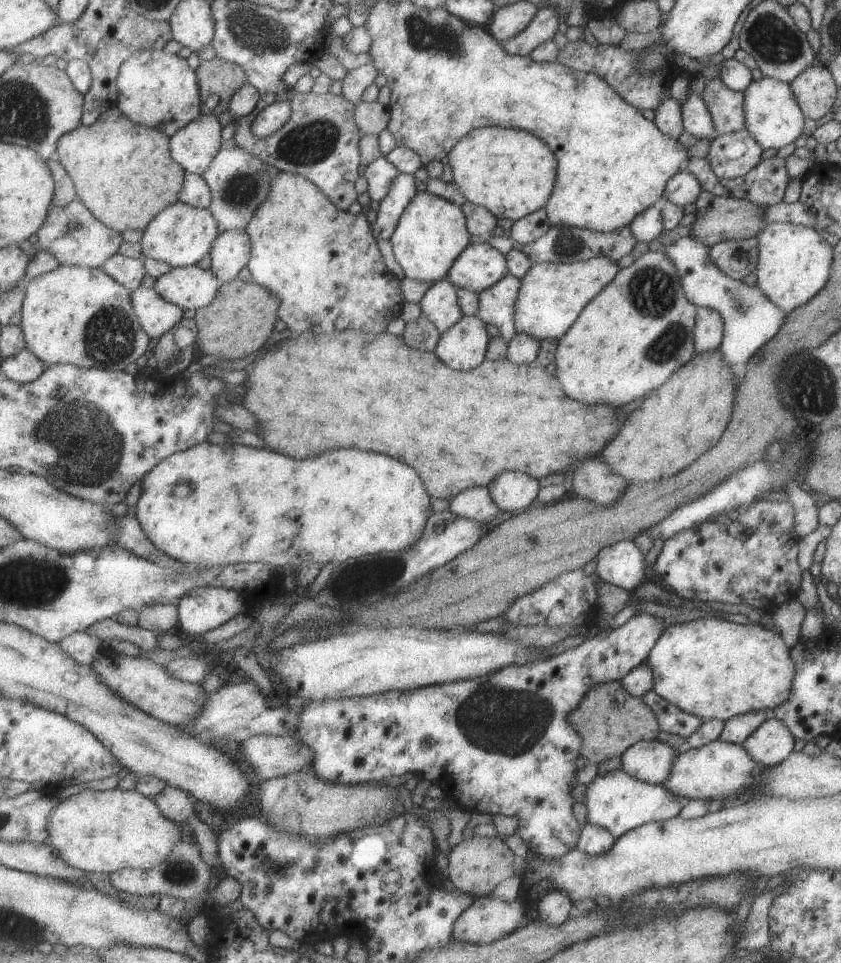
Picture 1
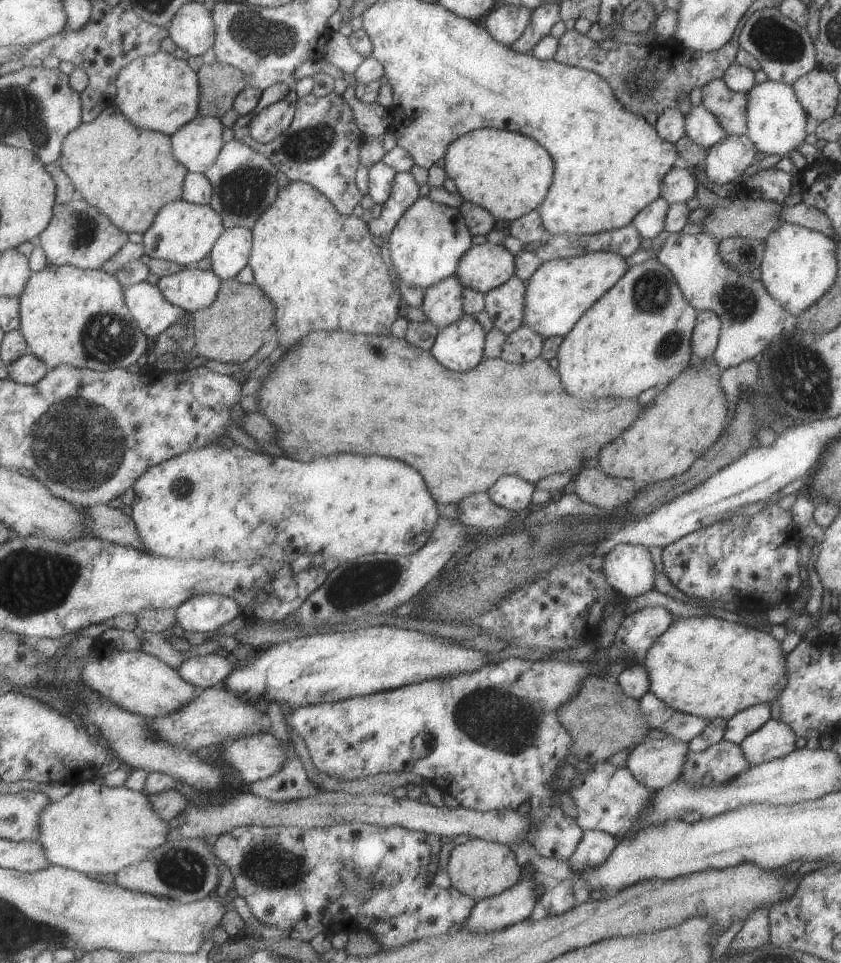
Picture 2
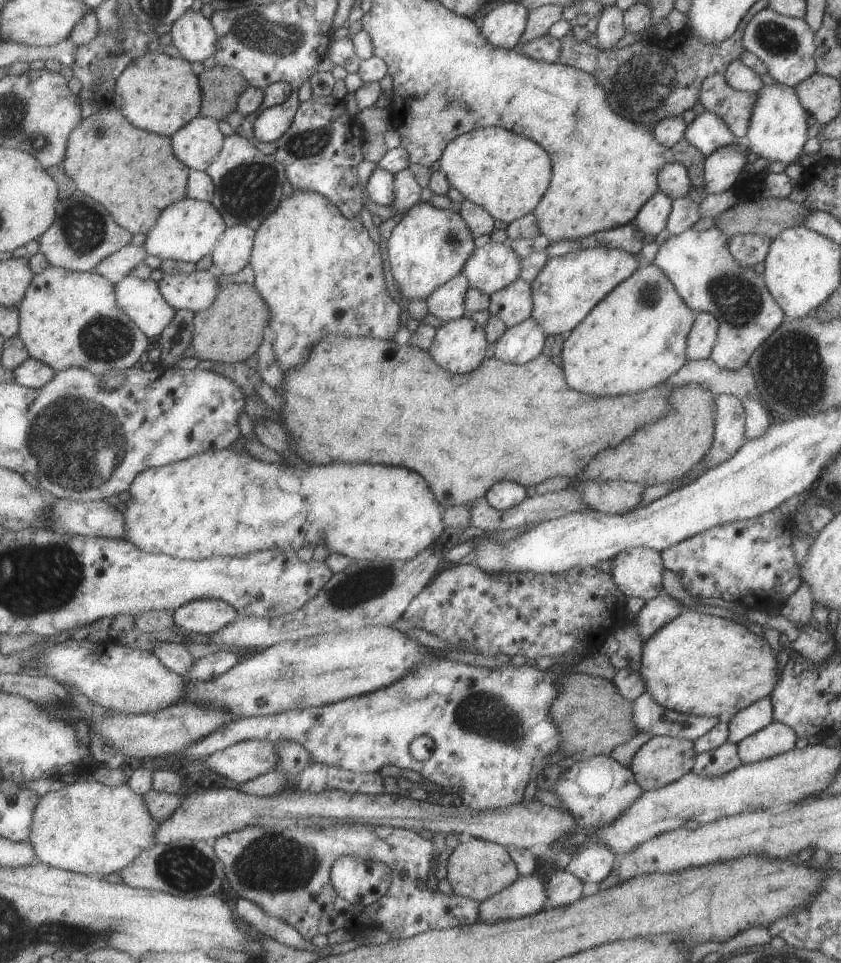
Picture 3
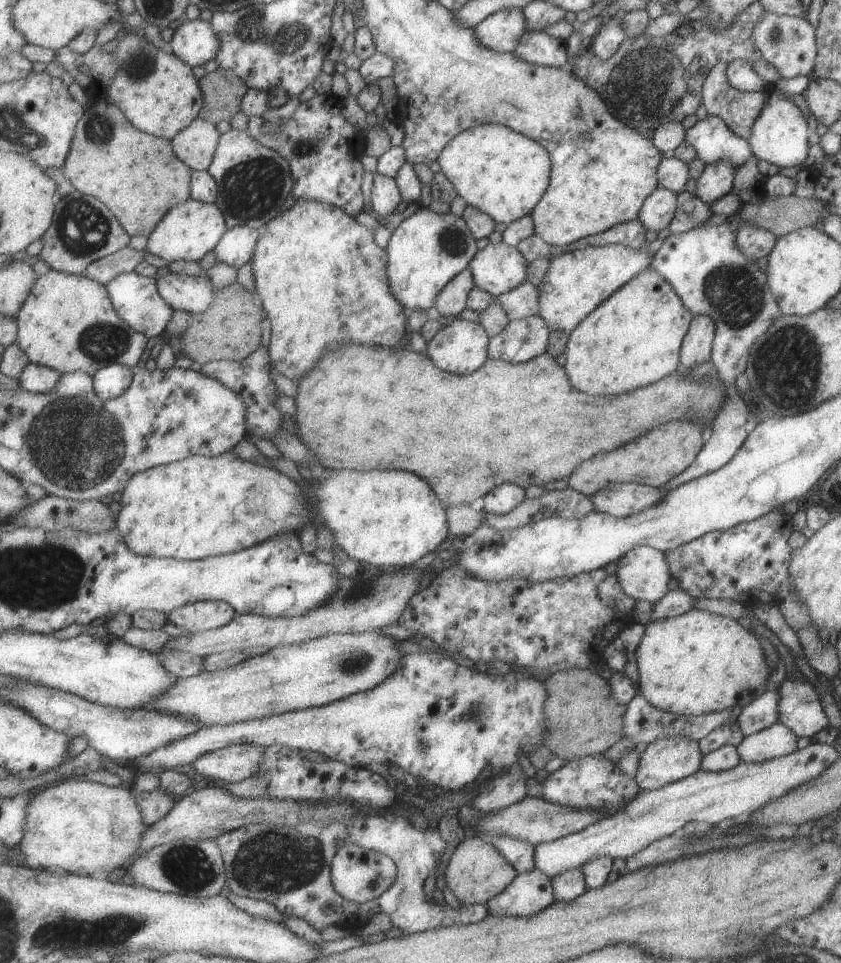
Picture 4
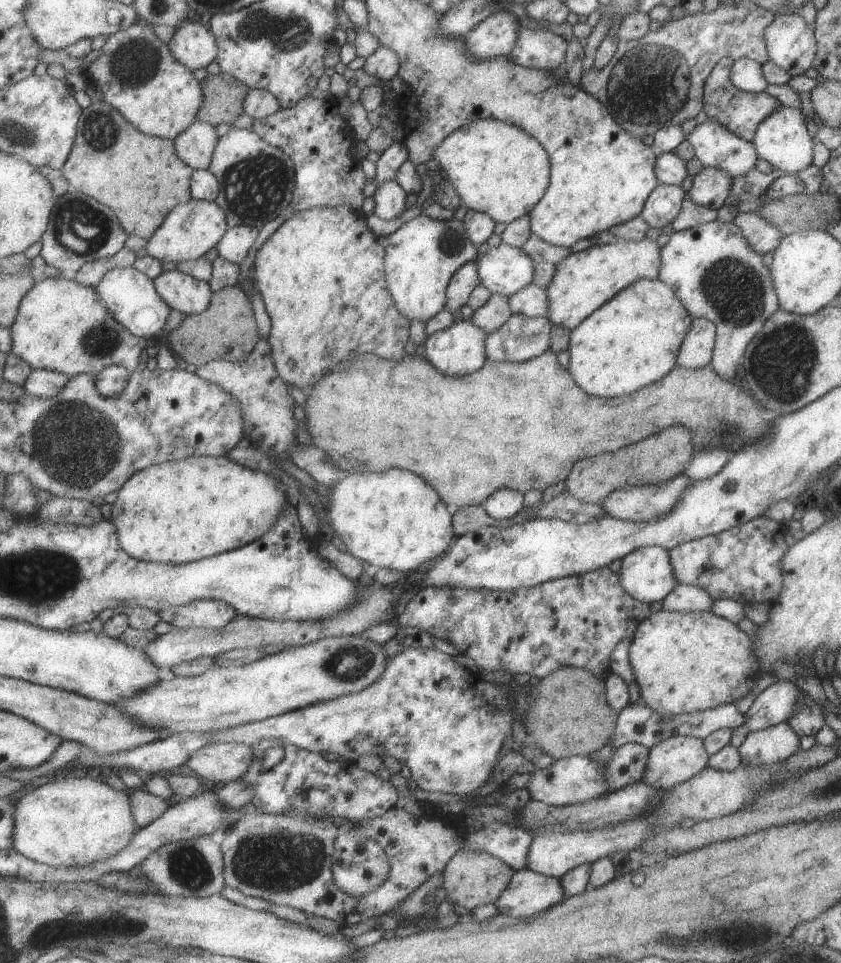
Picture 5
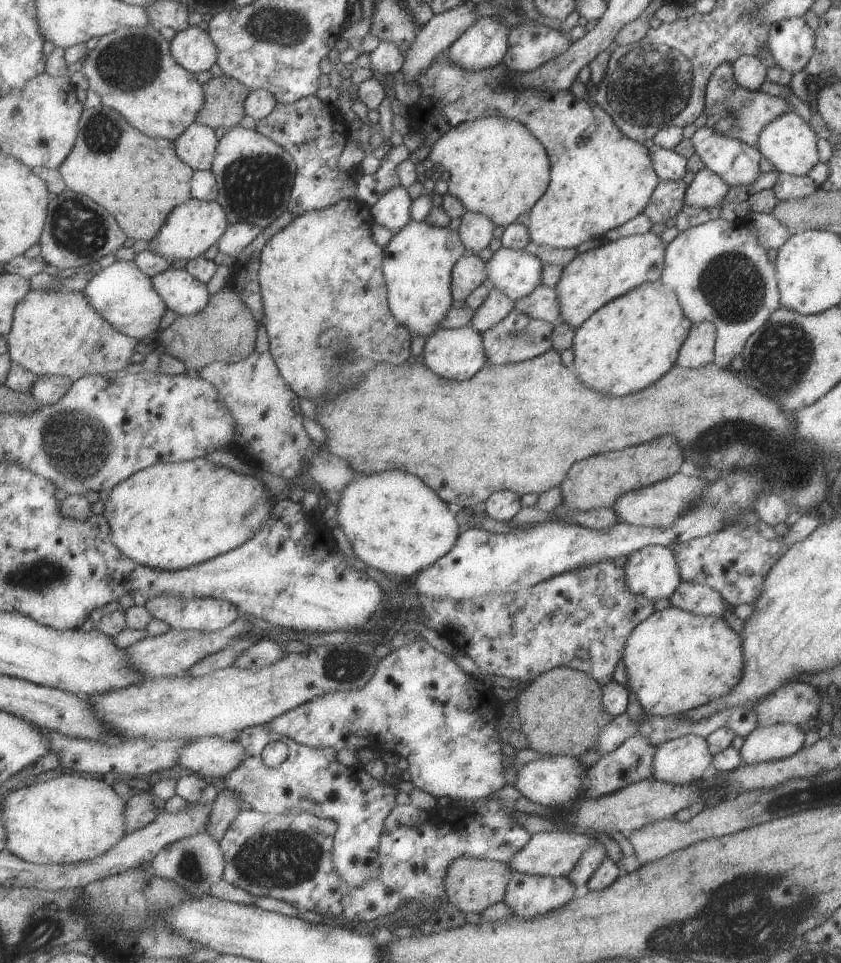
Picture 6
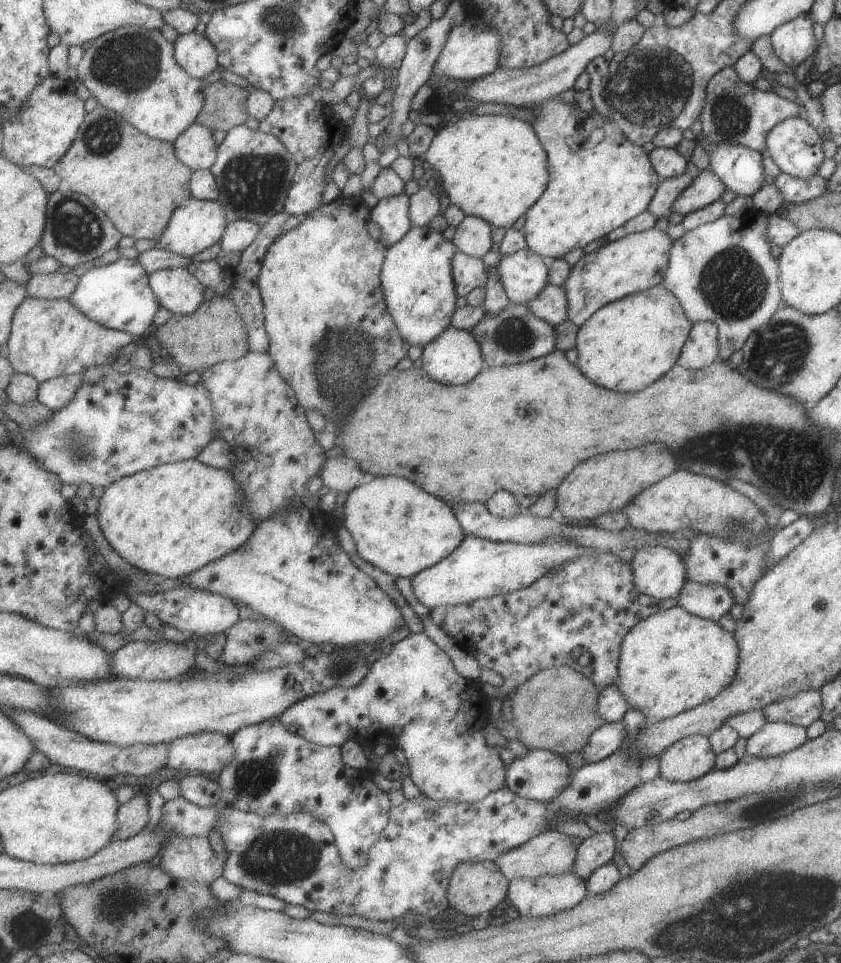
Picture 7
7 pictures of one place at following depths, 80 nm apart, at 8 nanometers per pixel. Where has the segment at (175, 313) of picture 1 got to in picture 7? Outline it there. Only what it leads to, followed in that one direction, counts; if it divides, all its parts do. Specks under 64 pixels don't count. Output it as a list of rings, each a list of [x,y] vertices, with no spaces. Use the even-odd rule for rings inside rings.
[[[119,258],[81,276],[77,290],[69,297],[85,314],[110,329],[128,332],[139,339],[154,327],[158,310],[163,307],[152,289],[150,274],[137,259]]]

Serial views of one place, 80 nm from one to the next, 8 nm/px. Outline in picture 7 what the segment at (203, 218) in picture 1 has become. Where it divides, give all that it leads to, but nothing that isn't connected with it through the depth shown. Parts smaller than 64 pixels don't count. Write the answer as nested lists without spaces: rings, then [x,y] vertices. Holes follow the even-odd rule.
[[[193,197],[187,206],[180,206],[173,213],[172,220],[169,221],[164,236],[156,244],[162,249],[178,255],[195,256],[195,254],[203,252],[205,248],[211,248],[213,244],[220,243],[228,228],[228,223],[225,207],[221,202],[218,200],[206,201]]]

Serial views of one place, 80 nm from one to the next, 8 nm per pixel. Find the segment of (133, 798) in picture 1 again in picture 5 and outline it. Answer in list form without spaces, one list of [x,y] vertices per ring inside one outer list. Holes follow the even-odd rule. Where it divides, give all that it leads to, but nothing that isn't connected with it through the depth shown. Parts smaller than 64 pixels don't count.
[[[83,774],[66,775],[55,782],[50,782],[36,789],[32,789],[25,796],[17,800],[18,805],[15,807],[16,814],[14,816],[14,848],[21,854],[52,867],[84,867],[85,865],[92,865],[113,858],[131,844],[135,833],[140,829],[133,812],[132,798],[130,795],[130,790],[115,790],[115,788],[111,788],[109,784],[105,784],[105,782],[101,780],[101,777],[88,778]]]

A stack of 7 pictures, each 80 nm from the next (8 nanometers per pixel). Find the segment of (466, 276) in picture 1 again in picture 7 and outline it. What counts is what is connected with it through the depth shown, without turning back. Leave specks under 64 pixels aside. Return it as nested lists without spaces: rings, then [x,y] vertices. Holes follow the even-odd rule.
[[[527,248],[501,255],[494,269],[511,303],[523,304],[547,284],[543,259]]]

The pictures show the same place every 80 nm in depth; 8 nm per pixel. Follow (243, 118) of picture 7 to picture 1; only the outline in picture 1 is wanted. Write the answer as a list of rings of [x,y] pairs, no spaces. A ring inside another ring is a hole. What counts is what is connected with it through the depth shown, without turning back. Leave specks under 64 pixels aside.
[[[218,56],[212,61],[201,62],[196,69],[200,80],[203,115],[219,116],[223,112],[230,111],[233,96],[250,82],[245,70],[233,62],[221,59]],[[211,94],[219,96],[218,105],[209,109],[207,97]]]

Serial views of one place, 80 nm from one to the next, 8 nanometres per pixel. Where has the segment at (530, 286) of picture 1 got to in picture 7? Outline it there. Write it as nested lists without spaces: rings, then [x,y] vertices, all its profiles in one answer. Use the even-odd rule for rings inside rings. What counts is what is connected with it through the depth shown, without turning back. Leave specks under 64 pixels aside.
[[[654,228],[638,233],[629,233],[583,256],[570,266],[569,274],[562,282],[567,301],[566,318],[575,326],[609,302],[616,301],[628,294],[639,292],[655,285],[661,285],[667,270],[668,252],[673,241],[665,232]]]

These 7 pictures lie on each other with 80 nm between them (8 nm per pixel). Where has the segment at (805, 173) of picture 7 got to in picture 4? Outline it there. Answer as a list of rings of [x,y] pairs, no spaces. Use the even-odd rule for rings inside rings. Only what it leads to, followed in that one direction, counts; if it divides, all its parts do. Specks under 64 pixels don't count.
[[[768,91],[765,104],[755,117],[746,141],[755,158],[770,162],[779,168],[801,166],[807,156],[807,119],[793,101]]]

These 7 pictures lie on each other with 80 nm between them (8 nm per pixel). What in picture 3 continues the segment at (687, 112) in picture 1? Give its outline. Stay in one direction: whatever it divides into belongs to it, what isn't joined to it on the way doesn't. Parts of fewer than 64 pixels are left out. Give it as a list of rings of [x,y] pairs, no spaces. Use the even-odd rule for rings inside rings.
[[[703,111],[695,115],[693,120],[686,125],[684,137],[700,153],[711,155],[714,150],[725,145],[737,145],[742,143],[729,132],[727,125],[716,114]]]

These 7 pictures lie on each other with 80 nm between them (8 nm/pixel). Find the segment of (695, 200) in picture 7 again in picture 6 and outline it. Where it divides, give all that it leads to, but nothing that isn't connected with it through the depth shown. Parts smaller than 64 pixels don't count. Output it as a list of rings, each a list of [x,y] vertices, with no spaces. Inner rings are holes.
[[[703,167],[686,186],[684,205],[697,208],[717,207],[722,204],[727,190],[729,187],[717,174]]]

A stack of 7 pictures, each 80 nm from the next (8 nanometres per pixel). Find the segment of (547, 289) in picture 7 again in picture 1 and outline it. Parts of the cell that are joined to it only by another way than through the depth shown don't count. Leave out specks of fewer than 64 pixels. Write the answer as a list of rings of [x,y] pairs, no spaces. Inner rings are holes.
[[[507,273],[497,280],[496,285],[478,292],[479,308],[476,316],[483,323],[495,326],[505,343],[516,334],[513,310],[516,309],[515,300],[520,286],[520,280]]]

